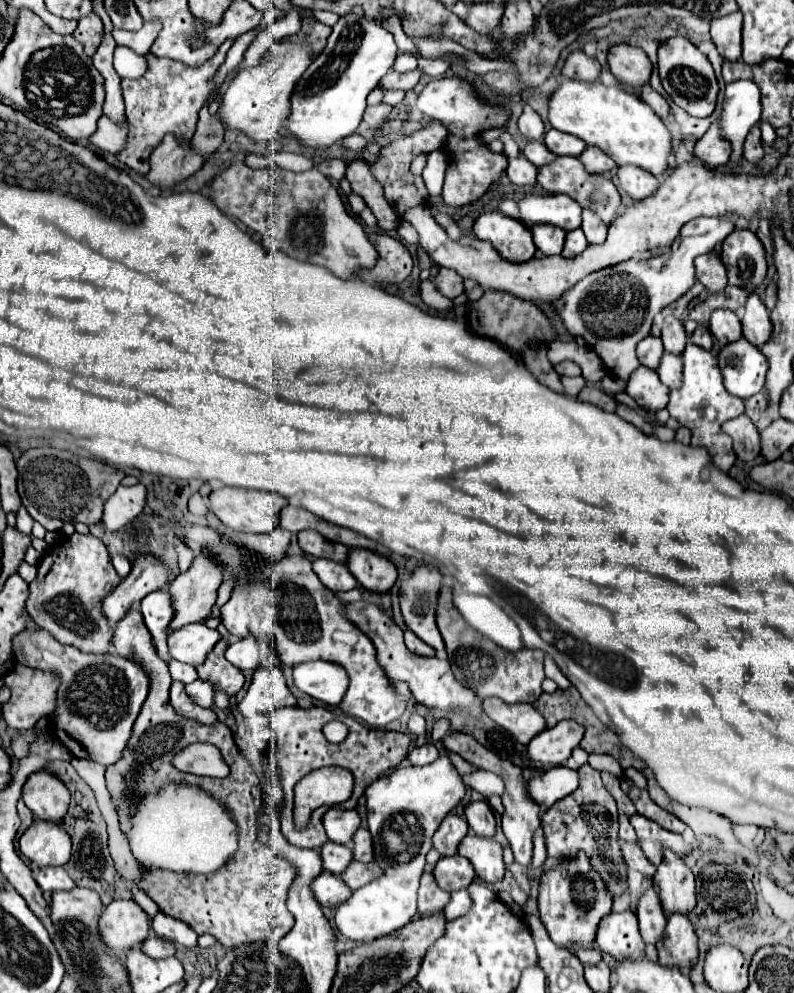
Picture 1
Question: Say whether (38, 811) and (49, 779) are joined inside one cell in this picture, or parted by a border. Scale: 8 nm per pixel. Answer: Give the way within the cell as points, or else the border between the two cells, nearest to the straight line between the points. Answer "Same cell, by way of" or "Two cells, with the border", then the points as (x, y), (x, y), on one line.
Same cell, by way of (37, 807), (44, 794)

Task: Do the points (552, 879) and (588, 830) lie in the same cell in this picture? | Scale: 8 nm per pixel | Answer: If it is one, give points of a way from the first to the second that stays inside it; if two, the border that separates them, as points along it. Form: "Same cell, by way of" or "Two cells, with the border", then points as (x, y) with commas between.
Two cells, with the border (544, 871), (554, 868), (564, 859), (574, 858), (577, 852), (583, 851), (589, 855), (594, 869), (599, 872), (601, 878), (604, 878), (612, 897)

